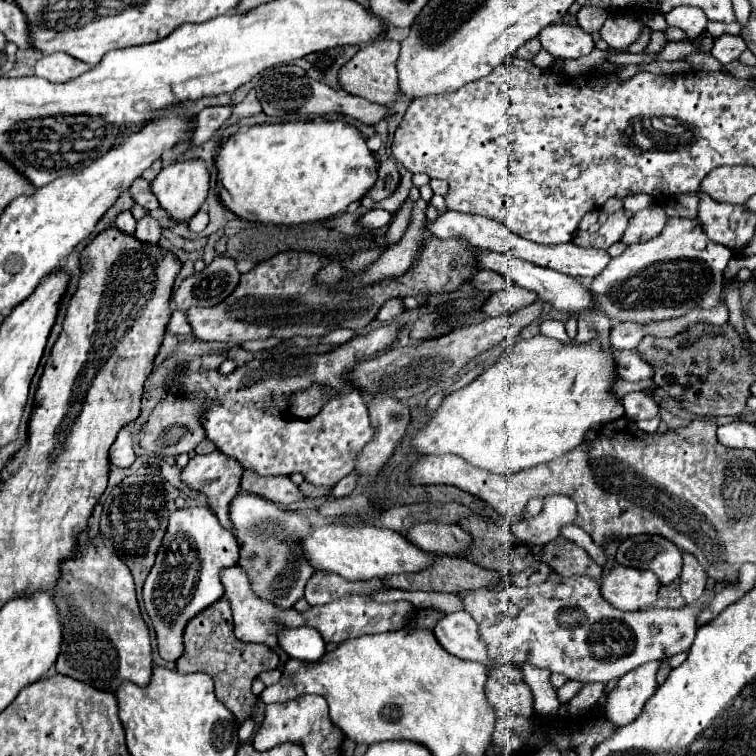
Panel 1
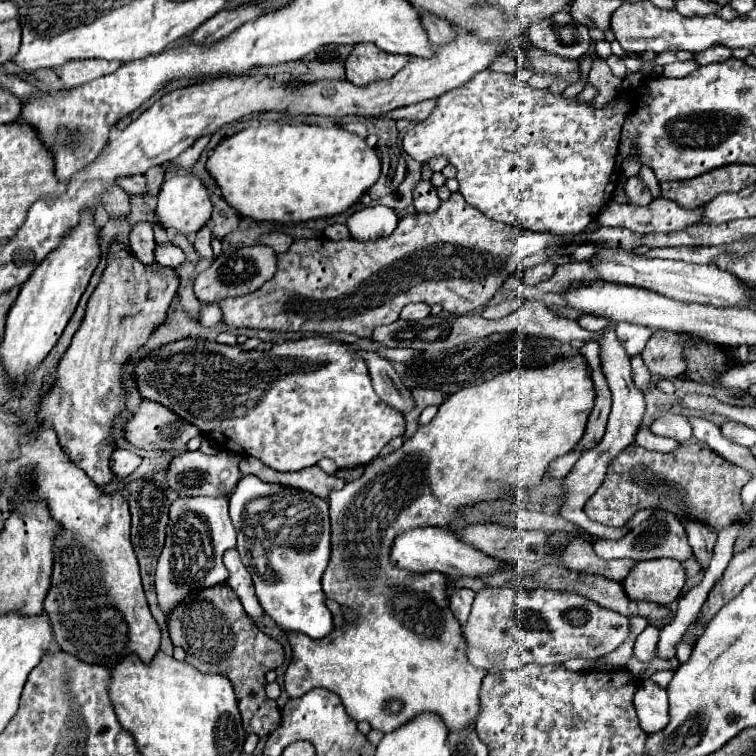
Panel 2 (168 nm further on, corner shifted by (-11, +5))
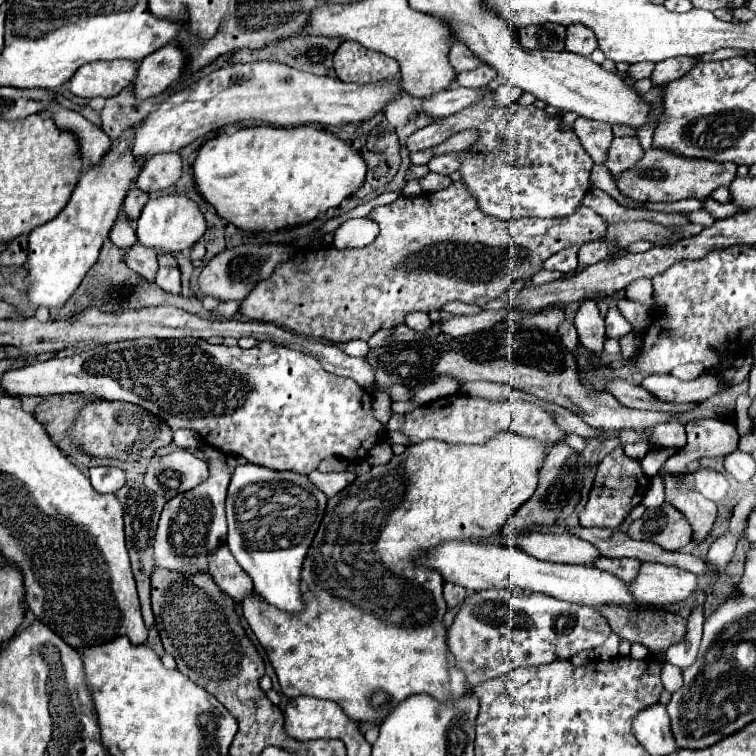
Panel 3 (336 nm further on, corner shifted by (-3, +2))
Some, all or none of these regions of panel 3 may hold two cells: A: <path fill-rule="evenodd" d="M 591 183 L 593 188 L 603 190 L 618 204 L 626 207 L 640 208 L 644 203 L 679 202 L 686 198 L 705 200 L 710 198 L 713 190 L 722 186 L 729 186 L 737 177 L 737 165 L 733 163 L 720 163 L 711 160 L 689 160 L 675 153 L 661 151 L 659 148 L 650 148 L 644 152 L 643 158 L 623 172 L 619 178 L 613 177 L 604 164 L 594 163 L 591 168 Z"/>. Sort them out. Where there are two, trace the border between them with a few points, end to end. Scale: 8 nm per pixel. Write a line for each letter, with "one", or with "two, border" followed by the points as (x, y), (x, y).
A: two, border (616, 178), (615, 184), (625, 196), (644, 202)

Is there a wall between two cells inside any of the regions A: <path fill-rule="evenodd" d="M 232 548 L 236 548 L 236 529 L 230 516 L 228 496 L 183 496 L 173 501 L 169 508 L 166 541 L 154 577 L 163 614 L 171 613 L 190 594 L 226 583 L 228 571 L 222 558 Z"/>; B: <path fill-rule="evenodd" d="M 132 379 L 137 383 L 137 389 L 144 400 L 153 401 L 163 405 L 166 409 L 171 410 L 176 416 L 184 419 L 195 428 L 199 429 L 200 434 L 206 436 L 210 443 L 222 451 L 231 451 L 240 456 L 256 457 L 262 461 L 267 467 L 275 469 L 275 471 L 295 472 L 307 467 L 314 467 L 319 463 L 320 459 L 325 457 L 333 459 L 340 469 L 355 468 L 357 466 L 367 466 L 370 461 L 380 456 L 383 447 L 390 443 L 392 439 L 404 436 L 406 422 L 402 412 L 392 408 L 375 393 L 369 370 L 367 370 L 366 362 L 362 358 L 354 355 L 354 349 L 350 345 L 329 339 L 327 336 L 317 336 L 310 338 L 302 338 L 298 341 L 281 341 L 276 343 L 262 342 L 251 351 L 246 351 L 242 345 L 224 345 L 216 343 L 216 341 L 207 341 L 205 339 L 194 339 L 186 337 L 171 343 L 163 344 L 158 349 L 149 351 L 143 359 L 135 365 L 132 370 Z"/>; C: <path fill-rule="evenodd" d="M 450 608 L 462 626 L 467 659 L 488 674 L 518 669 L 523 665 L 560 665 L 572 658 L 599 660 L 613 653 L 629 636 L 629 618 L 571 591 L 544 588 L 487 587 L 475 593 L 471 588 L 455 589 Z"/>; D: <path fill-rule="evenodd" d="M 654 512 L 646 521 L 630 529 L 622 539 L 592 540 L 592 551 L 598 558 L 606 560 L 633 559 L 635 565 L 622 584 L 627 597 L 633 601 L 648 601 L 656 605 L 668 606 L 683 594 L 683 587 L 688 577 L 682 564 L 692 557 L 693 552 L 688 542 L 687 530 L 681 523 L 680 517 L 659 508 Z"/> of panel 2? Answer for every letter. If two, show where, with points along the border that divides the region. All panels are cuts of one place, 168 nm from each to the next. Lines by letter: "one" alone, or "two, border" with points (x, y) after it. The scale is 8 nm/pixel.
A: one
B: one
C: two, border (476, 593), (473, 597), (468, 616), (462, 626)
D: two, border (635, 562), (641, 559), (667, 557), (679, 560), (682, 563)

